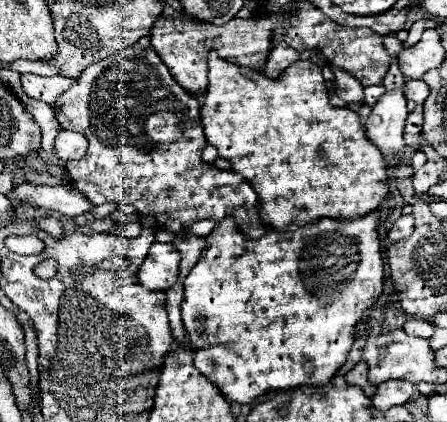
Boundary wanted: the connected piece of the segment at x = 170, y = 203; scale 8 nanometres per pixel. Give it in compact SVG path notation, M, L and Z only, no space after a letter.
M133 44L87 66L77 78L77 84L63 92L53 104L53 112L61 128L75 130L89 142L87 154L81 160L65 164L71 186L93 204L131 204L139 214L159 218L161 228L173 234L189 228L197 220L209 218L221 222L221 218L231 216L235 218L239 232L247 234L245 238L261 238L261 234L265 234L263 228L249 228L249 220L253 224L261 224L257 214L257 194L253 188L237 172L217 170L201 160L205 134L201 130L199 110L201 100L185 92L173 80L167 66L151 46L143 48L141 44Z

